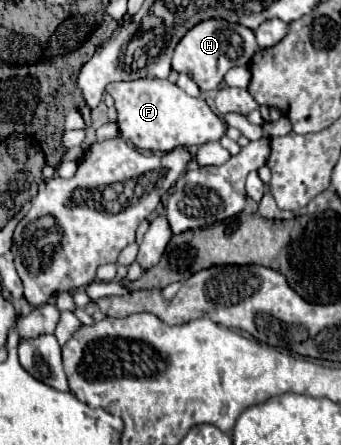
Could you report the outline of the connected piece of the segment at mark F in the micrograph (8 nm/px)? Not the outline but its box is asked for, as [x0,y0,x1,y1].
[105,79,225,151]

